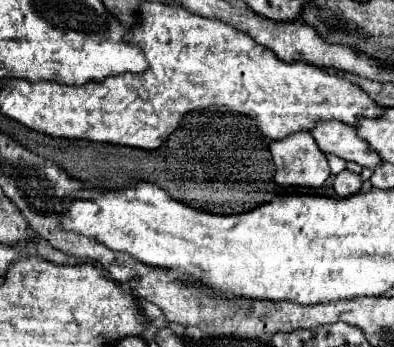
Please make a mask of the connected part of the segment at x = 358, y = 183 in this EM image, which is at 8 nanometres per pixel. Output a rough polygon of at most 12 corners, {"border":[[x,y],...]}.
{"border":[[342,170],[334,176],[334,190],[340,198],[362,188],[360,174]]}

